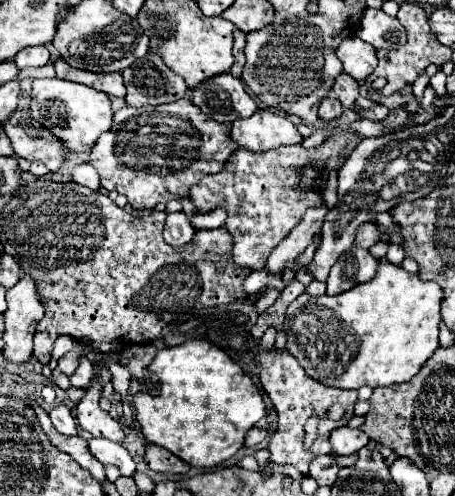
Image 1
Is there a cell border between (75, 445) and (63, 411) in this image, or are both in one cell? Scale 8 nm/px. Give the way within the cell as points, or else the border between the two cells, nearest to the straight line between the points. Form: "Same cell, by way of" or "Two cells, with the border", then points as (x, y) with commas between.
Two cells, with the border (48, 412), (49, 416), (51, 417), (51, 422), (53, 423), (53, 426), (57, 429), (57, 432), (69, 436), (77, 435)

